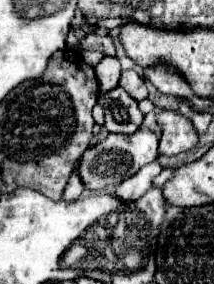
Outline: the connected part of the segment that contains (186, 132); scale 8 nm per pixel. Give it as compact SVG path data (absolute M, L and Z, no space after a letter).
M162 110L158 112L156 120L158 120L158 126L162 128L160 154L176 156L192 150L198 144L198 130L182 114L174 110Z

